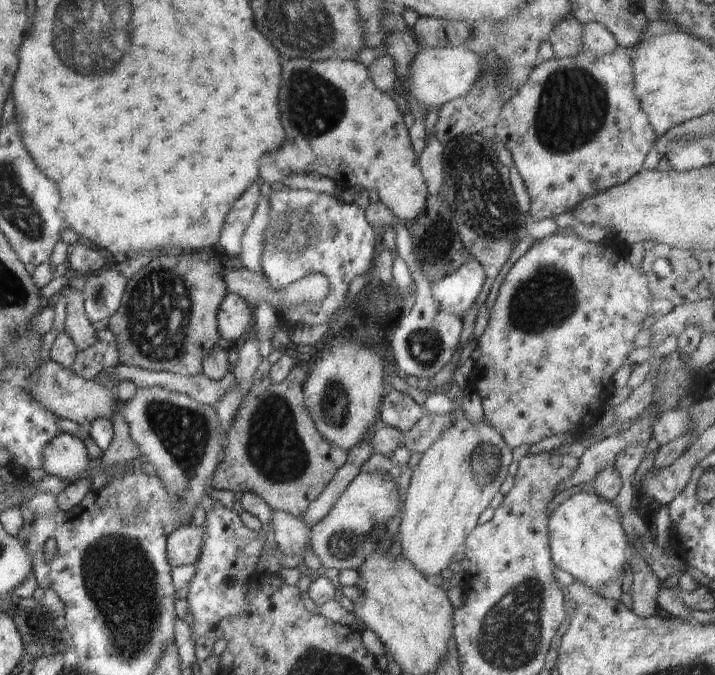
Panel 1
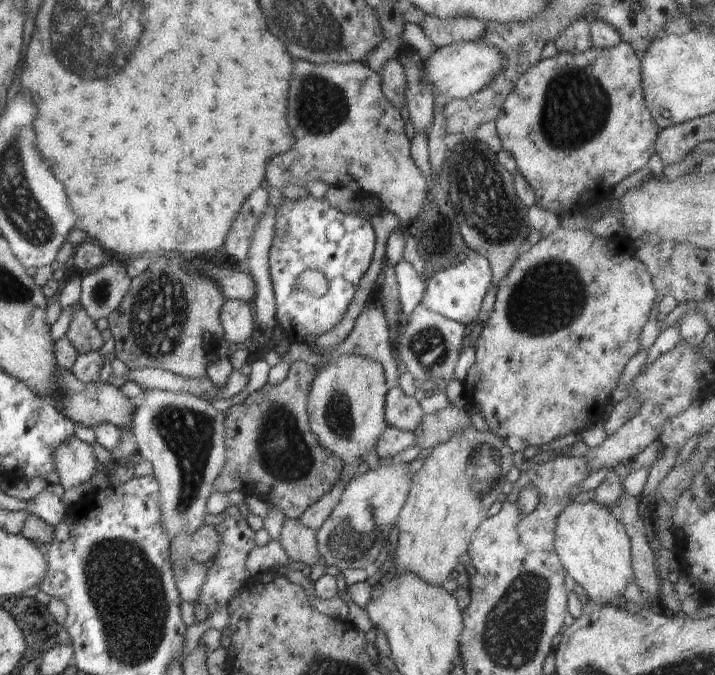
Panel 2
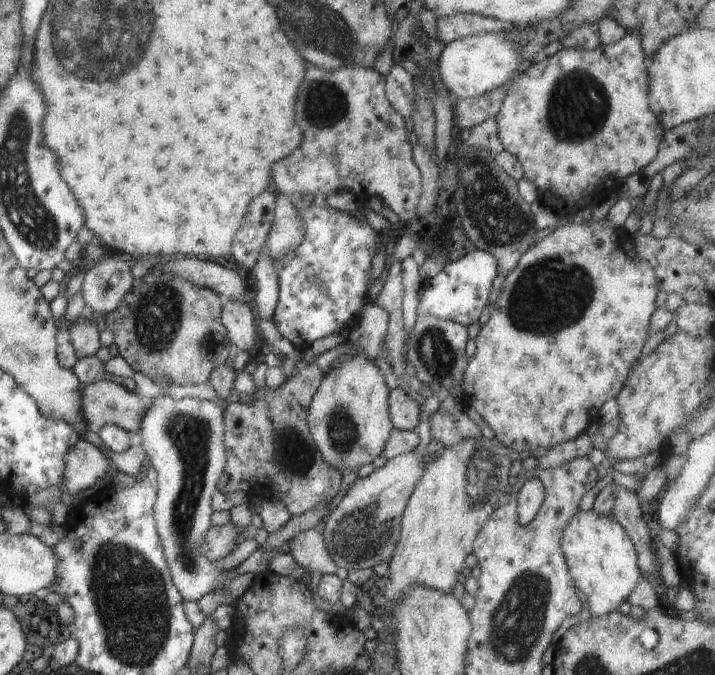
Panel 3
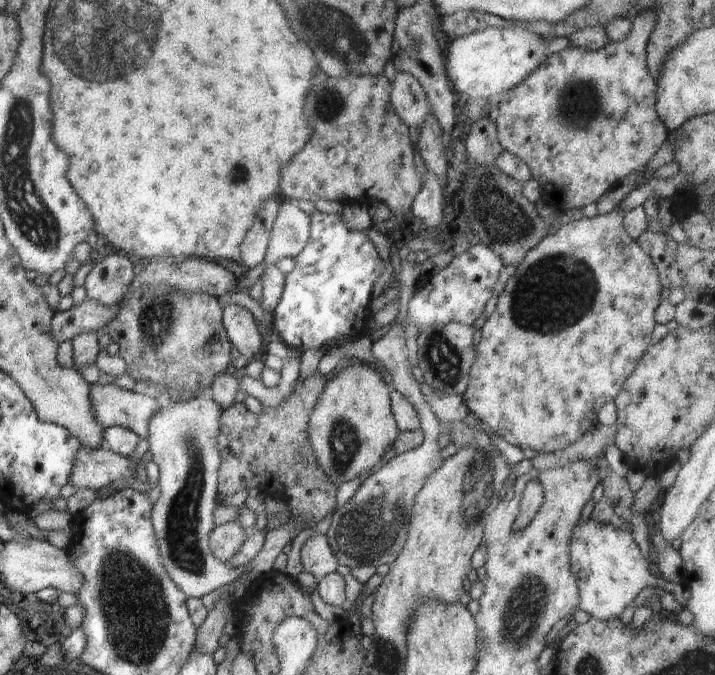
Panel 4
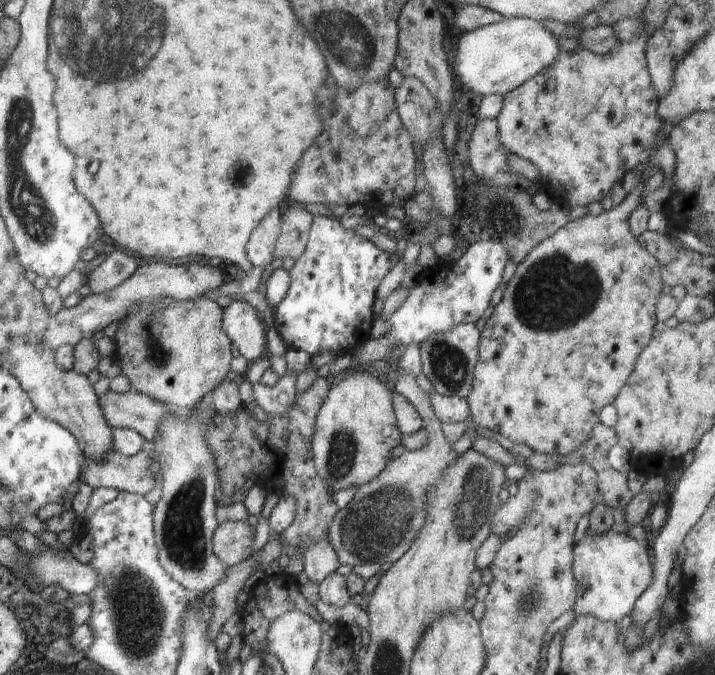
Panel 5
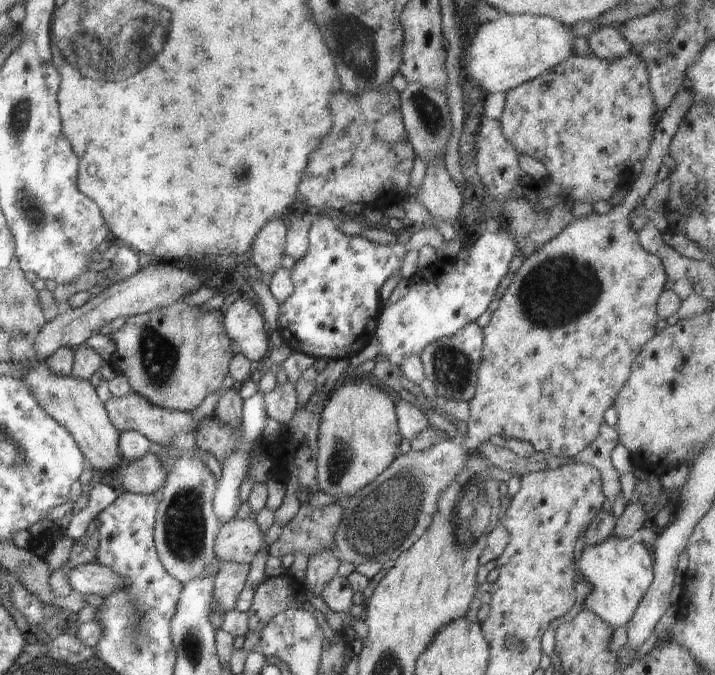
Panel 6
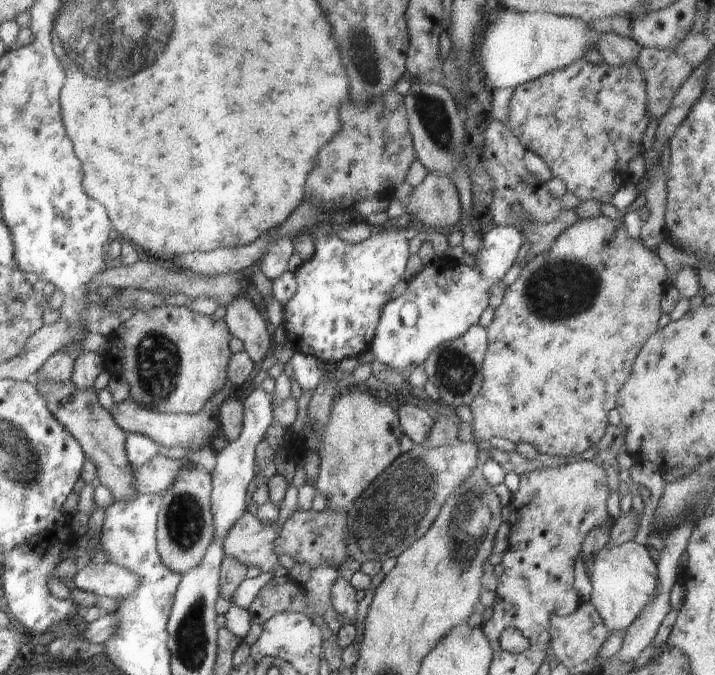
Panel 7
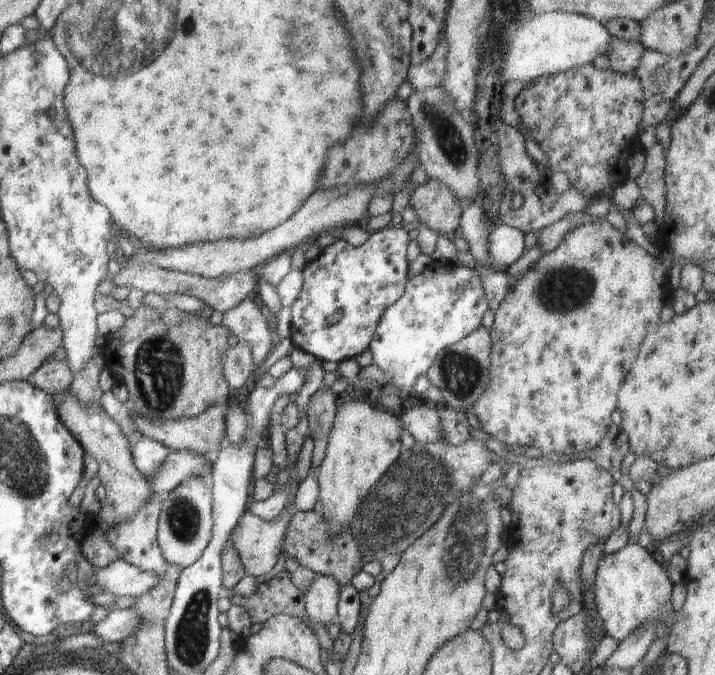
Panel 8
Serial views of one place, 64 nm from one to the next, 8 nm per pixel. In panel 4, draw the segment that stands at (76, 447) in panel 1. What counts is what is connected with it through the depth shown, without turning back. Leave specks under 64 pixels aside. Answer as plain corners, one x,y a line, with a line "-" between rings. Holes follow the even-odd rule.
81,446
76,454
74,472
71,476
69,493
75,493
79,488
102,490
102,486
110,486
112,482
126,482
137,491
146,490
149,485
142,476
144,461
138,461
137,474
132,476
133,461
128,457
116,454
101,447

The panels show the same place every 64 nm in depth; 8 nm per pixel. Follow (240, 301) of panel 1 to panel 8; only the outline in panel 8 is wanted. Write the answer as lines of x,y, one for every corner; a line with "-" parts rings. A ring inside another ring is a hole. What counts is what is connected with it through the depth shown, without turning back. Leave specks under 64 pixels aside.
253,298
242,300
232,310
224,313
221,324
240,341
248,342
252,346
256,367
266,360
273,347
272,334
262,310

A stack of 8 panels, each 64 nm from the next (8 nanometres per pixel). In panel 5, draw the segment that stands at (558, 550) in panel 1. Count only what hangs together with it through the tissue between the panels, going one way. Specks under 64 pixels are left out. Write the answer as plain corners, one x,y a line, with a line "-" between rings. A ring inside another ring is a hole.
608,529
600,534
585,534
573,548
573,575
579,584
580,595
575,600
573,610
577,616
592,615
598,620
619,624
632,610
640,595
652,584
653,565
650,551
641,540
616,529

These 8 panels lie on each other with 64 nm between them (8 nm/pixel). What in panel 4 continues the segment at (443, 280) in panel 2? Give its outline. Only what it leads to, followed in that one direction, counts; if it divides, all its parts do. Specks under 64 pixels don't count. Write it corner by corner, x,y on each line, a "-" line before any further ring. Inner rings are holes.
478,243
470,247
464,254
454,257
454,259
437,274
425,274
419,278
418,288
414,289
403,303
401,316
397,321
401,321
400,326
403,328
403,321
412,321
419,328
430,328
430,326
444,326
446,323
457,322
463,325
472,325
472,323
480,318
484,313
486,302
493,295
494,284
498,280
498,274
502,269
503,260
499,253
494,252
492,248
488,248

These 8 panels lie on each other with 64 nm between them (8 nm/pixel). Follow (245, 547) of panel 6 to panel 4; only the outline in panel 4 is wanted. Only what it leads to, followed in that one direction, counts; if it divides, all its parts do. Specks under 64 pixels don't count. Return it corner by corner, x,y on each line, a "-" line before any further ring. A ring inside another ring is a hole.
230,521
215,526
209,534
209,547
212,554
221,563
226,563
242,546
246,539
244,528
238,521

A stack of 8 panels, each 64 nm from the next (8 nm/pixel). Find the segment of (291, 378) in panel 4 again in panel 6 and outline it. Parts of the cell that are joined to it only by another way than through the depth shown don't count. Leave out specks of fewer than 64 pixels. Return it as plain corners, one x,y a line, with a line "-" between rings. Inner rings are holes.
292,380
277,384
271,391
262,393
267,416
286,424
299,407

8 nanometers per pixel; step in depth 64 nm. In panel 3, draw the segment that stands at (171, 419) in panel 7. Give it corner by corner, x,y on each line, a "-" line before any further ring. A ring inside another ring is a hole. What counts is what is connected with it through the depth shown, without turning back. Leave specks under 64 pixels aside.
111,377
83,385
82,402
87,426
92,432
98,432
104,425
116,425
130,435
139,432
142,413
150,404
149,400
126,390
117,379

